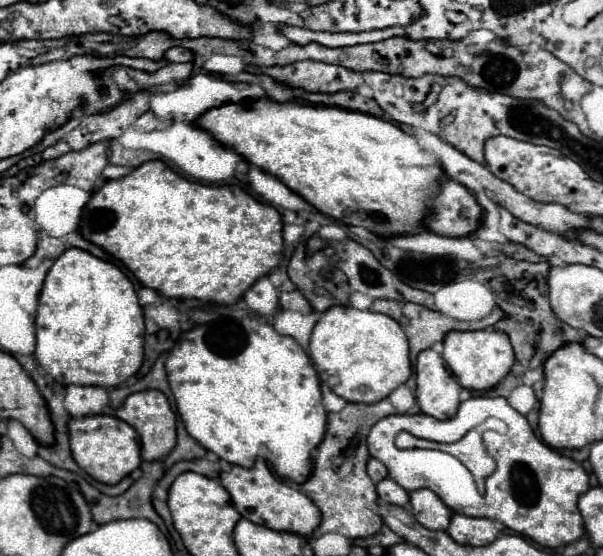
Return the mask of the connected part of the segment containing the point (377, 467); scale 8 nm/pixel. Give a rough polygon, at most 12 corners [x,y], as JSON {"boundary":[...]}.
{"boundary":[[369,459],[367,473],[373,483],[387,477],[385,465]]}

